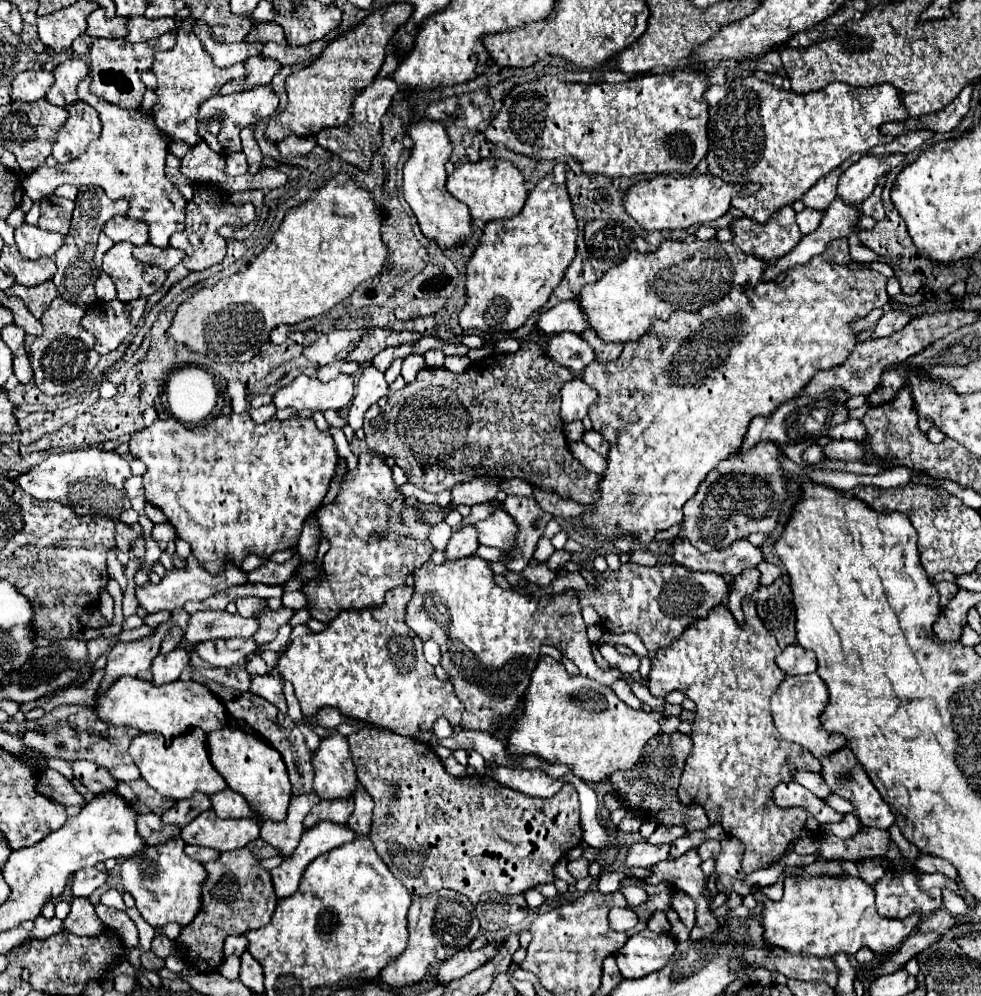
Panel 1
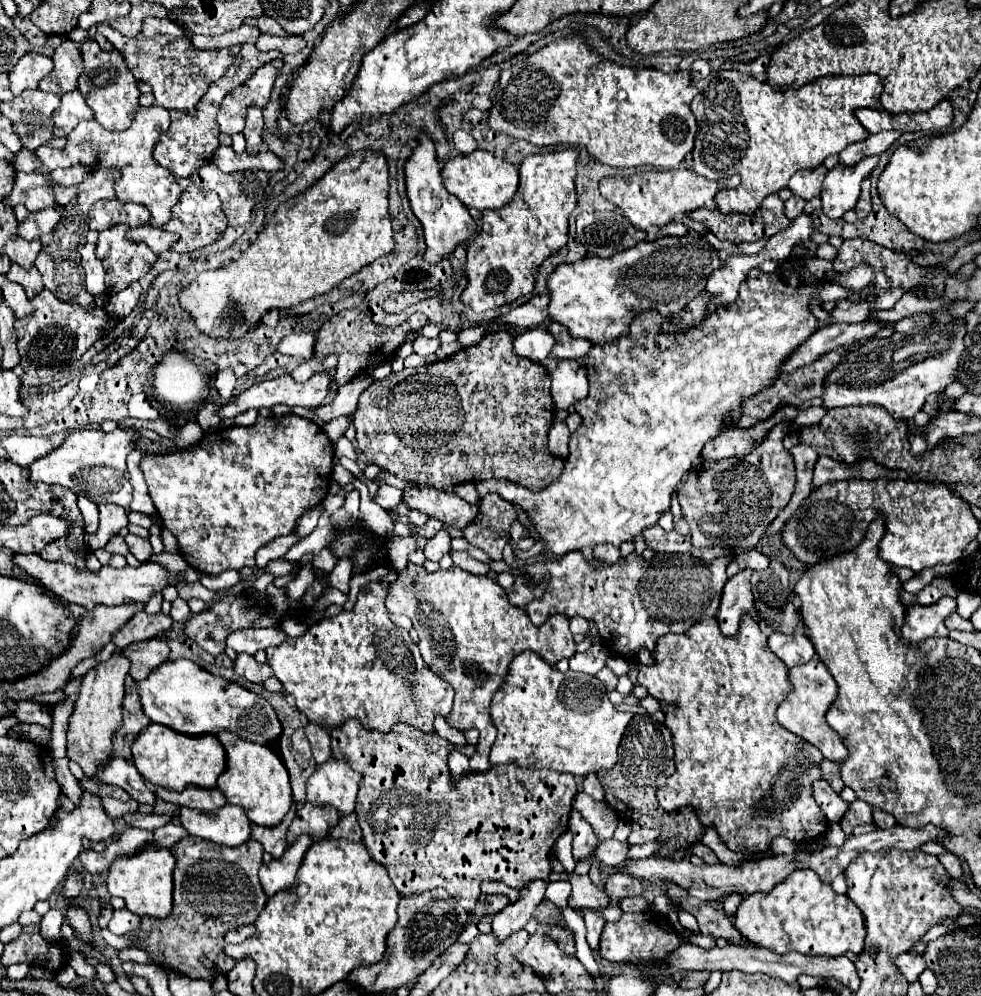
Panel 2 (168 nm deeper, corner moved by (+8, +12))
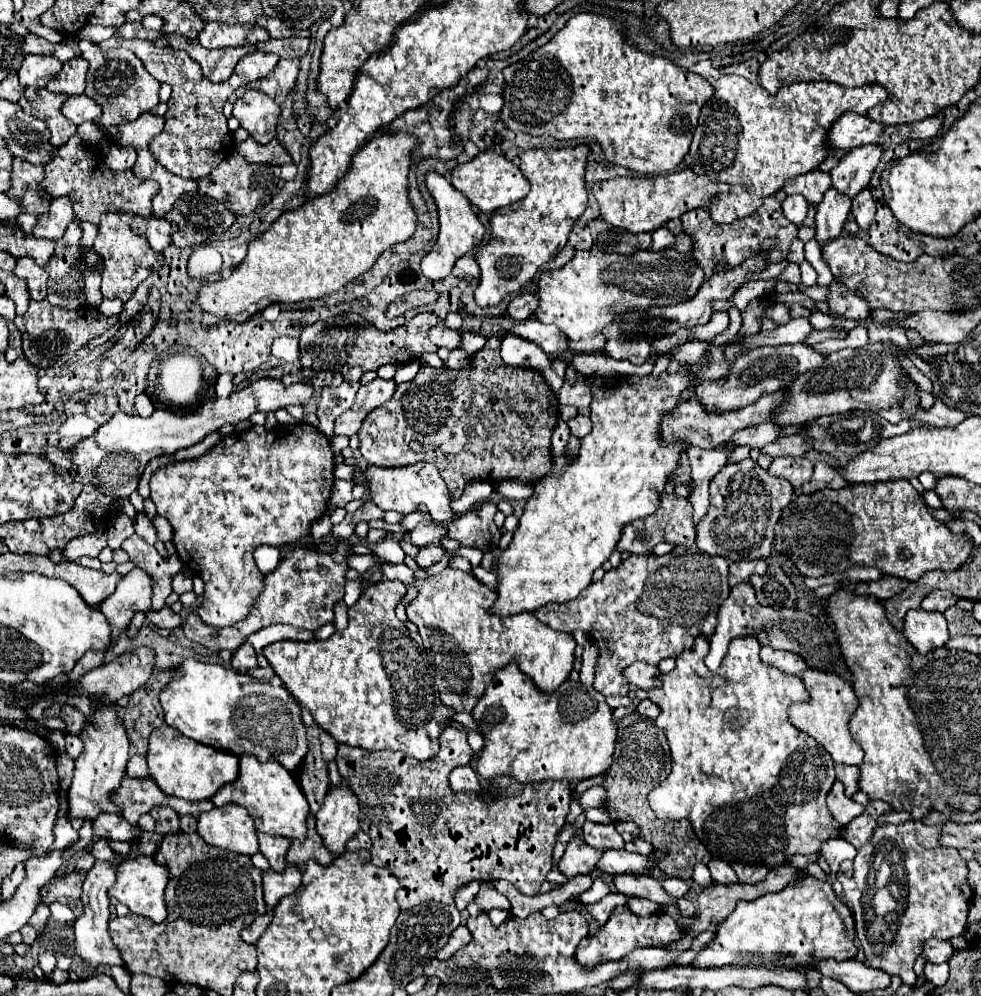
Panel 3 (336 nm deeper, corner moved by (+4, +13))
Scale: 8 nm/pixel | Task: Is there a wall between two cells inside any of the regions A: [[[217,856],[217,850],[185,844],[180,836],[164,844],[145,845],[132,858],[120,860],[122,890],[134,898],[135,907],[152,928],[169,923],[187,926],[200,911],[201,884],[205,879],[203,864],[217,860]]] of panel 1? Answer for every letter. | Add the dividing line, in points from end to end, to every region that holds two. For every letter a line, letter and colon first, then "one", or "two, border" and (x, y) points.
A: two, border (185, 844), (183, 850), (195, 861), (199, 861), (202, 864)

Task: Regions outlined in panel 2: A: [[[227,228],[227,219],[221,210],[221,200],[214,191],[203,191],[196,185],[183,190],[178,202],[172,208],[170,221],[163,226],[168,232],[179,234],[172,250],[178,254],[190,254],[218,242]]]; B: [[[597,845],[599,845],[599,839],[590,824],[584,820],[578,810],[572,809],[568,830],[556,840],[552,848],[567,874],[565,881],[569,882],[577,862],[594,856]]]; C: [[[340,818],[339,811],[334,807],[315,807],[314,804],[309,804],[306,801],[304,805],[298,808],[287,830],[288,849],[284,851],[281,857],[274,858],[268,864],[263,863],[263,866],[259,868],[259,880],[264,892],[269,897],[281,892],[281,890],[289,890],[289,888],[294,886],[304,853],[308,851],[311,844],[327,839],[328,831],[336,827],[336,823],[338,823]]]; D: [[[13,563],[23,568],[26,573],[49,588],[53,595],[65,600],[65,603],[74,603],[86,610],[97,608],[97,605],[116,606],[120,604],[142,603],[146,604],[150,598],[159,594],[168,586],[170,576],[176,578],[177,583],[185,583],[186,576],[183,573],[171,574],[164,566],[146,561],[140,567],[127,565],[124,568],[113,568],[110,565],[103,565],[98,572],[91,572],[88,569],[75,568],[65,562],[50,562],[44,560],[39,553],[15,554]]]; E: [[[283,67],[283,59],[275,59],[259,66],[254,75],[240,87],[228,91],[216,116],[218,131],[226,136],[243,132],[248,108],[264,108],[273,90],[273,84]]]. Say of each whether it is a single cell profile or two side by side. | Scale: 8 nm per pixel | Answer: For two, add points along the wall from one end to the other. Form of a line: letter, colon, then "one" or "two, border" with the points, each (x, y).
A: one
B: two, border (568, 828), (573, 836), (571, 855), (576, 863)
C: two, border (313, 842), (306, 834), (301, 834), (294, 843), (289, 845)
D: one
E: one

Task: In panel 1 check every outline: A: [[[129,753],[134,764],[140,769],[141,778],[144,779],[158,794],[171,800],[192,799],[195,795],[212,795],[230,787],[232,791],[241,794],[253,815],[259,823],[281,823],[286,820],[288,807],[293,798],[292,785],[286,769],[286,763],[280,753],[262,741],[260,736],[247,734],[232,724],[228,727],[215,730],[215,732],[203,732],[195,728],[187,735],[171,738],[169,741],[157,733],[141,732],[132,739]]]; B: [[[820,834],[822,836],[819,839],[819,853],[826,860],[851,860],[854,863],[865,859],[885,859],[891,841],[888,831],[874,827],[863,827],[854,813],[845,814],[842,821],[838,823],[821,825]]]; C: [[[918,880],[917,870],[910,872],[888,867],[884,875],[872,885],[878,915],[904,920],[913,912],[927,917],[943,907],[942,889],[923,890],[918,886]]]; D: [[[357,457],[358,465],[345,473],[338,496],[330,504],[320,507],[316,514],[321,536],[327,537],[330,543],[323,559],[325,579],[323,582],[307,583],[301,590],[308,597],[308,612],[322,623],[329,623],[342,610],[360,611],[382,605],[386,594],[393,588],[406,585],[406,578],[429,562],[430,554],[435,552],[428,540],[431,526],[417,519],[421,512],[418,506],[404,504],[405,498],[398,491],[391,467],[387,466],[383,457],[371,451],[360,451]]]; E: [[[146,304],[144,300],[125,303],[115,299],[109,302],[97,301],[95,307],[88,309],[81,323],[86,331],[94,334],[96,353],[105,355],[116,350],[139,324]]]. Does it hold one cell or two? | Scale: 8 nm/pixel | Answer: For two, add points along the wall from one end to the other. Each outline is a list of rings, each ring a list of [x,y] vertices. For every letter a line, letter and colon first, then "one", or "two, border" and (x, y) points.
A: two, border (207, 733), (206, 742), (209, 759), (228, 786)
B: two, border (862, 826), (847, 838), (841, 838), (832, 834), (822, 836)
C: one
D: one
E: one

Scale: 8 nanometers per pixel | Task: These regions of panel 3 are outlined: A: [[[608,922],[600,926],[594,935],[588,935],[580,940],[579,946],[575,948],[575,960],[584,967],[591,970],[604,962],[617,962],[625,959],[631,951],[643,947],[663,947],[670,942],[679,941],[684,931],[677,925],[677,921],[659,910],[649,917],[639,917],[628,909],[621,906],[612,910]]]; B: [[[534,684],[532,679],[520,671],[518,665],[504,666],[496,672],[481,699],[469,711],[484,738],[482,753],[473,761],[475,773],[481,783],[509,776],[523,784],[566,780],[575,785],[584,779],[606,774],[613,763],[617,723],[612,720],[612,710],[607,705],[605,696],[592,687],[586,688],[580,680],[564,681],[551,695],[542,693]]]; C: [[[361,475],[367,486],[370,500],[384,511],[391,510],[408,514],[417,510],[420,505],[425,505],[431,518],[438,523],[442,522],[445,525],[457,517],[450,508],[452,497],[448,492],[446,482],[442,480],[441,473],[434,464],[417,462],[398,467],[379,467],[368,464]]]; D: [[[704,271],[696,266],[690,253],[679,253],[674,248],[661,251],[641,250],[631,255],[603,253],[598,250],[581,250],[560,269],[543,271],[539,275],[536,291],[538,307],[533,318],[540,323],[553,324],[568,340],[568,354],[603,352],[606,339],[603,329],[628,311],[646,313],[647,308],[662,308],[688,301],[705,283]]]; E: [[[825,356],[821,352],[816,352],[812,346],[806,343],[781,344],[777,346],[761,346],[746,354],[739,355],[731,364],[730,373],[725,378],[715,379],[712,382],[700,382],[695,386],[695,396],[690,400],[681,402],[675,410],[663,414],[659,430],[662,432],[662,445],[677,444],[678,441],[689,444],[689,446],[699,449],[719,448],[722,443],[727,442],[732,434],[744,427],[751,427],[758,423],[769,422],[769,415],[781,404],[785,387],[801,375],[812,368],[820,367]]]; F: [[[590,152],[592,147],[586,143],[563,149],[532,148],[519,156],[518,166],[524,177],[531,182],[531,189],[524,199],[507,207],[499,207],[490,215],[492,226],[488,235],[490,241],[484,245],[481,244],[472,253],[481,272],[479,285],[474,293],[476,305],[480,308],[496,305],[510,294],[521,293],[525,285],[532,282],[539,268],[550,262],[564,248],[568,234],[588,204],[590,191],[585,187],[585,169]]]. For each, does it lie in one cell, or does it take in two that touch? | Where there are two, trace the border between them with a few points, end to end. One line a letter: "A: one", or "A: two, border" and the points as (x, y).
A: one
B: one
C: one
D: one
E: two, border (783, 390), (765, 393), (747, 406), (725, 412), (707, 410), (695, 395)
F: one

